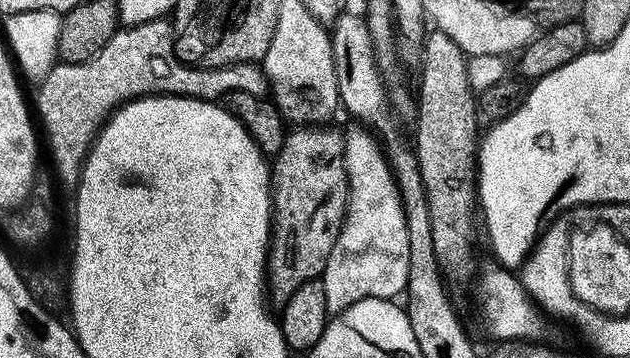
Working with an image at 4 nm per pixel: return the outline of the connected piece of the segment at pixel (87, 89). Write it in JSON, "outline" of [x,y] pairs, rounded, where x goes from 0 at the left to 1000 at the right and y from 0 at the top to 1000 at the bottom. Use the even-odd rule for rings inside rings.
{"outline":[[[263,50],[230,59],[224,70],[211,70],[183,89],[183,101],[170,117],[167,137],[154,148],[141,170],[127,176],[89,173],[75,212],[60,235],[62,268],[56,288],[62,296],[62,321],[68,330],[65,366],[75,374],[75,399],[81,408],[81,444],[87,453],[86,486],[92,508],[124,514],[125,486],[132,478],[132,455],[138,447],[138,425],[151,397],[173,324],[187,310],[197,288],[211,277],[227,277],[233,265],[286,265],[295,277],[317,277],[327,288],[354,282],[360,265],[381,251],[410,271],[425,263],[424,207],[416,184],[403,176],[371,176],[362,187],[325,187],[298,182],[281,151],[281,112],[273,67]]]}

